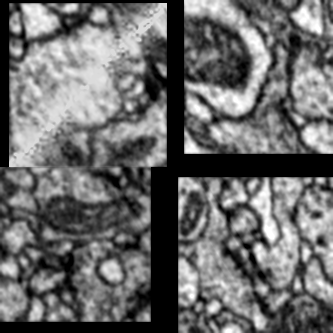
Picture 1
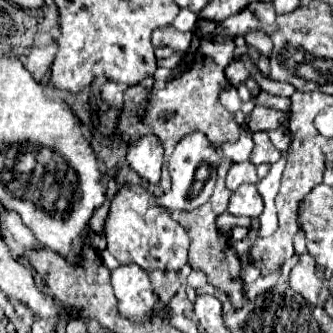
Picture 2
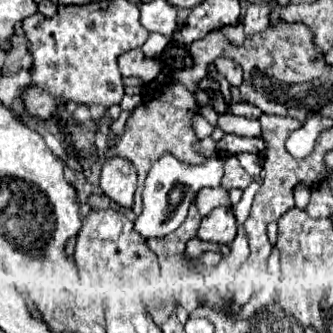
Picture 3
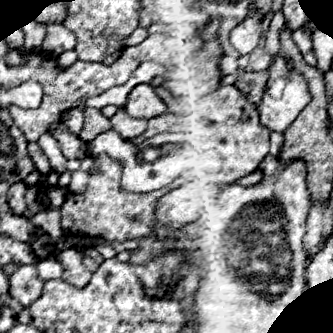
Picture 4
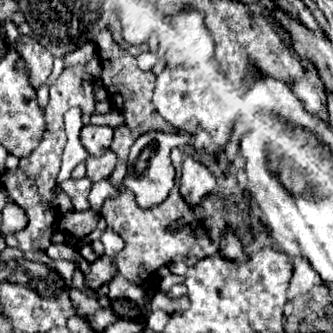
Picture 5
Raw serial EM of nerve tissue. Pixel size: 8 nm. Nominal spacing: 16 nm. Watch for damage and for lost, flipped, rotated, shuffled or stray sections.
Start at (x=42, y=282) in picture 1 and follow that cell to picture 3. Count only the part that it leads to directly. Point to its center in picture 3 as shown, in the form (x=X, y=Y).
(x=236, y=145)

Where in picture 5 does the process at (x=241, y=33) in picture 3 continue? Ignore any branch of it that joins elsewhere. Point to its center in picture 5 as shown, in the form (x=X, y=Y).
(x=78, y=328)

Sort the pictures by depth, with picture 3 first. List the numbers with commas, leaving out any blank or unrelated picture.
3, 4, 2, 5, 1

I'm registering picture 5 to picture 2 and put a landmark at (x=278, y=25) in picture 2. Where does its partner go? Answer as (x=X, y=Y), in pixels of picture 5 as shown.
(x=63, y=316)

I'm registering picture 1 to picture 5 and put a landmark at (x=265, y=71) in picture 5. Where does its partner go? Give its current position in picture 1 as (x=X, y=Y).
(x=246, y=124)

